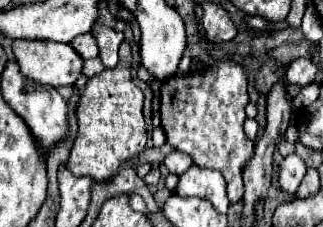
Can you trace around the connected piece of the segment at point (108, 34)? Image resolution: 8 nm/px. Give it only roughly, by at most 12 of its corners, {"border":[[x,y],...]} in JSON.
{"border":[[93,23],[91,33],[99,45],[105,67],[117,65],[123,33]]}

